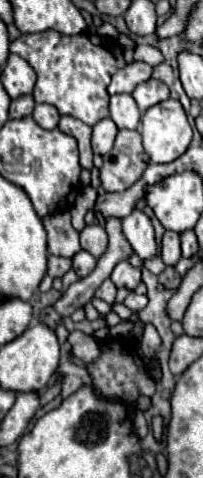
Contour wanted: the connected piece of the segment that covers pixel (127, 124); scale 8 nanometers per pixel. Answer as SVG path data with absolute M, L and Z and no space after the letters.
M115 94L109 102L109 116L119 130L135 130L141 120L141 112L131 94Z

